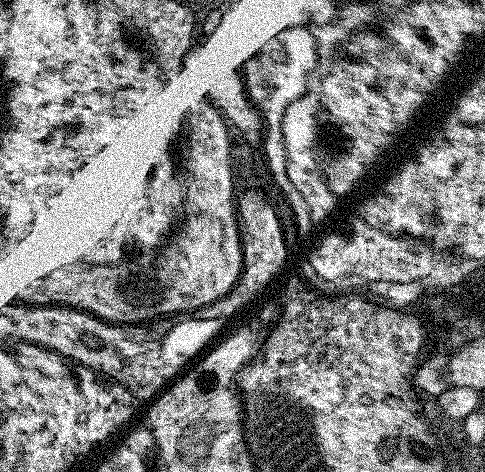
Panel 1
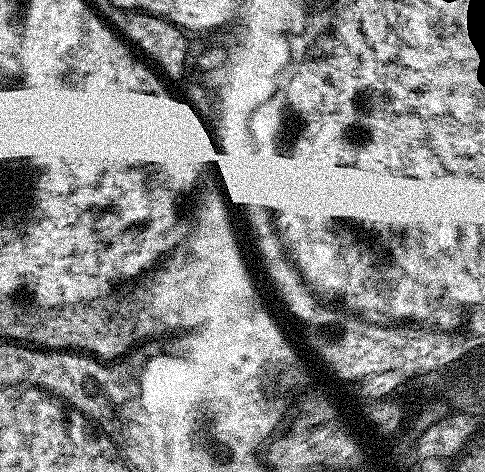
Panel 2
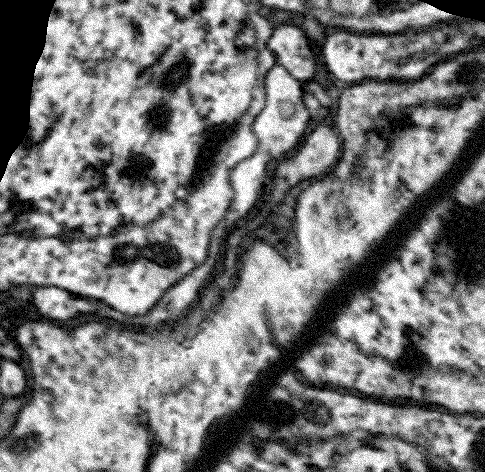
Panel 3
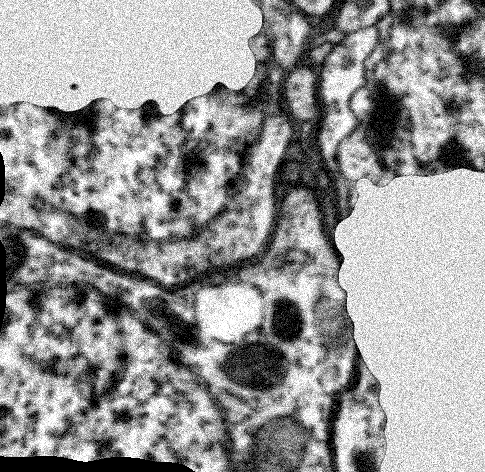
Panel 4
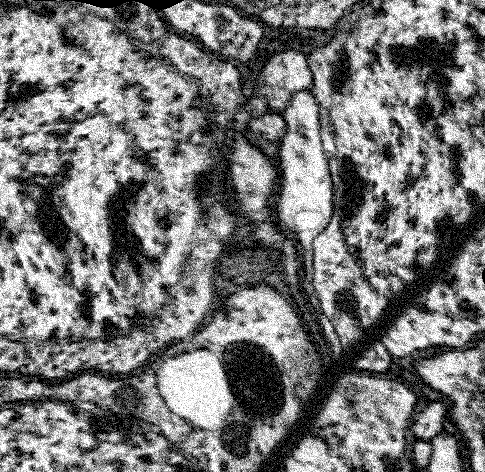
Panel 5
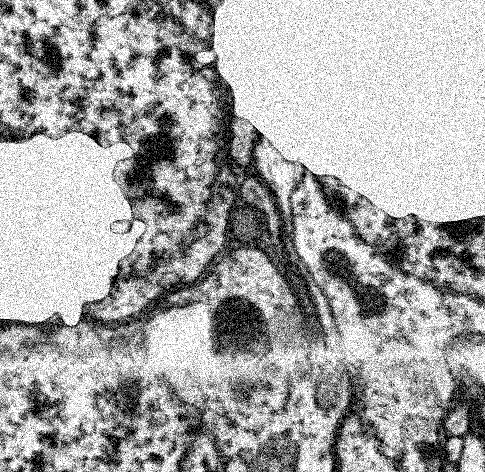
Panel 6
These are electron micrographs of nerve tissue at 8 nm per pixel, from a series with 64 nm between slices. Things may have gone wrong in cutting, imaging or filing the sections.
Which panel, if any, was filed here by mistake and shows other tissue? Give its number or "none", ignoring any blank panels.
none

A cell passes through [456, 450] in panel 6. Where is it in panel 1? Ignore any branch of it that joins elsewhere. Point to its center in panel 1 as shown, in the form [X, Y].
[436, 376]

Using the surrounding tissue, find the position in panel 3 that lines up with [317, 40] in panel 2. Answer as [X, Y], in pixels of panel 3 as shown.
[253, 39]

